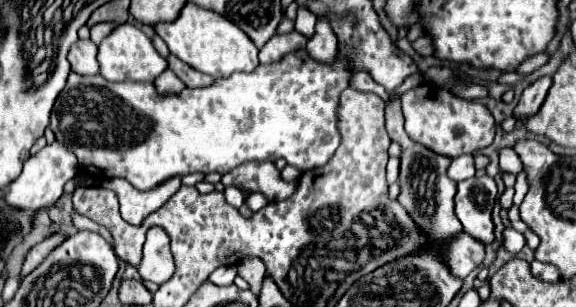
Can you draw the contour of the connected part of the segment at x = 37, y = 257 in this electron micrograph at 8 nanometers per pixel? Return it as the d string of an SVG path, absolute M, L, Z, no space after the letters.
M52 234L50 238L46 238L44 242L40 242L40 244L36 244L30 252L28 252L28 256L26 256L26 260L24 260L24 266L22 266L22 276L26 276L28 272L32 272L56 246L60 246L64 242L64 236L60 236L60 234Z

